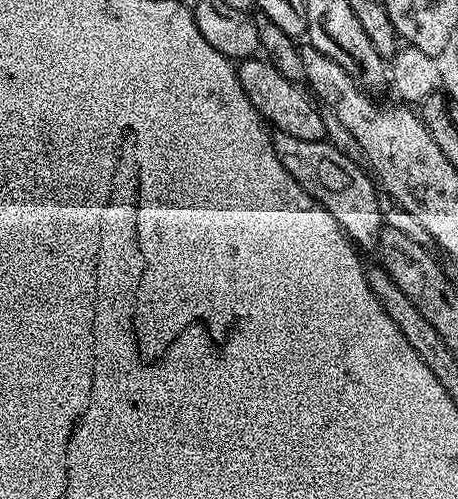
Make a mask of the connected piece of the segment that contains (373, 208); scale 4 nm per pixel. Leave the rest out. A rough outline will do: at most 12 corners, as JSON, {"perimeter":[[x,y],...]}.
{"perimeter":[[274,135],[280,165],[359,248],[377,248],[379,188],[327,141]]}

